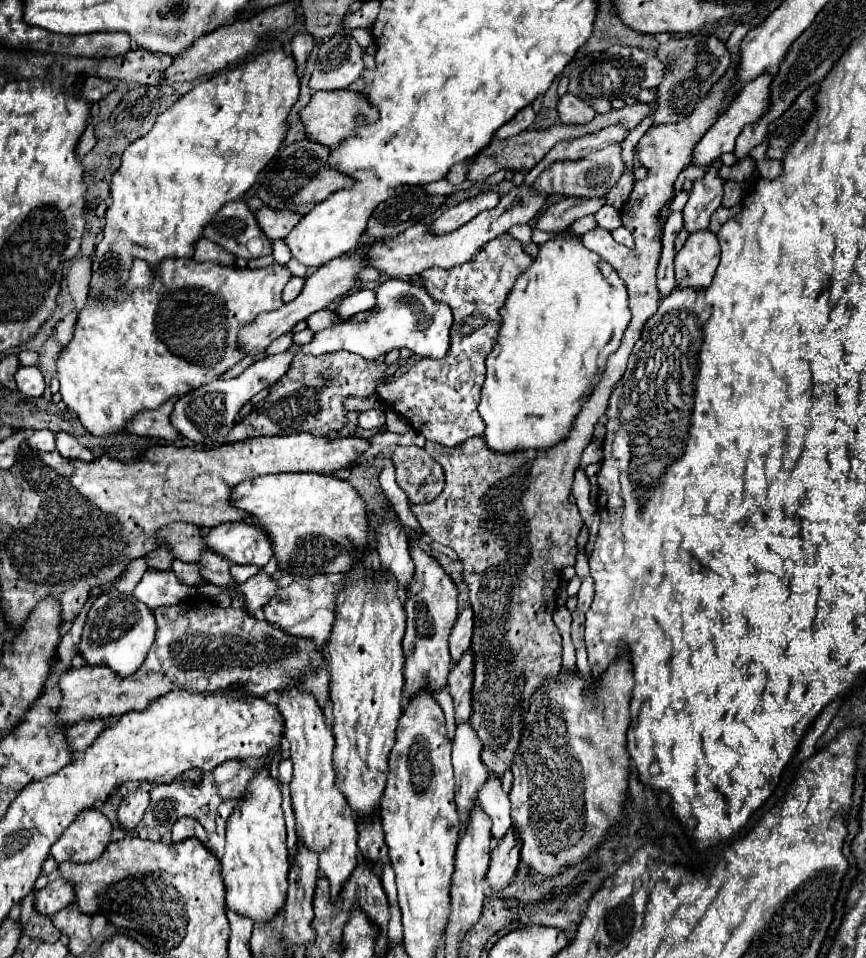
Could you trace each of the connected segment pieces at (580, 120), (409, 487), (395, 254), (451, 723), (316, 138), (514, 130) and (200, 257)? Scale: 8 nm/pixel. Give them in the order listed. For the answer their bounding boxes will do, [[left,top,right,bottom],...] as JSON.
[[556,94,596,124],[392,446,444,504],[364,186,548,278],[435,687,456,740],[300,90,378,146],[496,106,536,138],[192,238,228,264]]

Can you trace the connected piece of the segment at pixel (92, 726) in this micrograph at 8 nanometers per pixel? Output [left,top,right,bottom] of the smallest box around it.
[66,720,104,752]

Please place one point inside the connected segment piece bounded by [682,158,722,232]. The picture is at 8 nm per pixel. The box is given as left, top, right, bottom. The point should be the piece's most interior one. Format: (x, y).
(706, 195)

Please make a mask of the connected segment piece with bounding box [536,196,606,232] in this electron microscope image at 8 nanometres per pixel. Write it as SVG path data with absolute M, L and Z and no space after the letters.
M564 198L552 206L546 208L546 212L538 220L538 230L546 232L560 232L566 230L572 222L576 222L582 216L596 214L606 204L606 198Z

